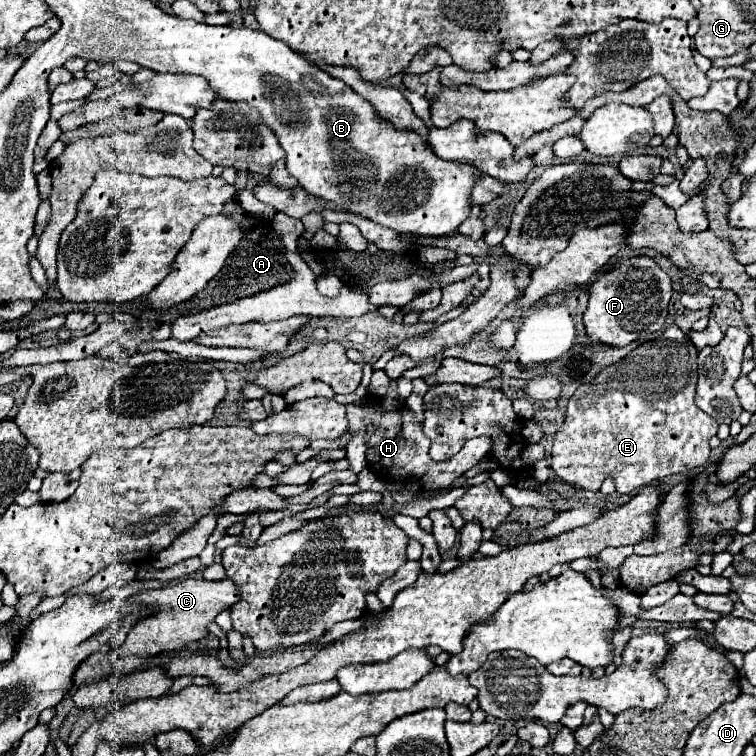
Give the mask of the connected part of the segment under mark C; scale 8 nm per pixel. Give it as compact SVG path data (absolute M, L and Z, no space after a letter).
M182 579L172 581L166 587L160 589L148 589L140 591L136 595L130 595L128 603L138 603L154 609L152 615L142 617L136 621L136 625L130 627L126 641L108 653L94 653L82 665L76 667L76 673L72 681L84 681L86 677L106 677L112 673L130 673L134 671L134 659L144 655L158 655L162 651L178 651L190 641L204 639L208 635L206 625L220 613L224 607L232 607L240 599L240 593L236 585L230 579L224 581L206 581L206 579Z

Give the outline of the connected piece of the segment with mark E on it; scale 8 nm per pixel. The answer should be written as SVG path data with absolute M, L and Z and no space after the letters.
M676 325L666 327L660 337L642 343L630 351L624 359L608 369L602 369L596 379L586 381L576 389L568 399L566 419L560 431L554 437L552 447L552 469L566 483L588 489L592 493L600 491L600 485L606 475L614 477L618 493L630 493L642 485L648 485L656 479L688 473L704 465L710 457L710 437L716 435L718 423L708 417L694 403L696 391L696 355L698 349Z

